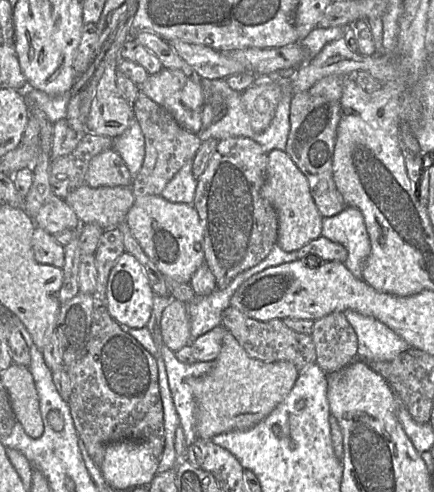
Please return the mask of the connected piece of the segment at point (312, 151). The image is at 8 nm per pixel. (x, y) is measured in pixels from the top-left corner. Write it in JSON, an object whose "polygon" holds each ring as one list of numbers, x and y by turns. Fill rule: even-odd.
{"polygon":[[309,91,294,93,292,96,290,131,285,152,307,178,311,195,323,217,334,216,348,207,333,178,333,155,340,118,339,101,313,96]]}

